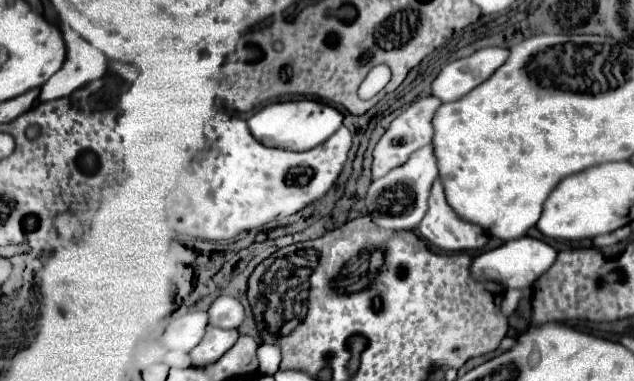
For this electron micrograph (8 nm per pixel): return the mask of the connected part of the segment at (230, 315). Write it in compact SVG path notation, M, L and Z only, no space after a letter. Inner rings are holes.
M228 295L216 297L208 313L210 313L210 325L220 327L220 329L234 329L244 319L244 307L240 305L238 299L228 297Z

